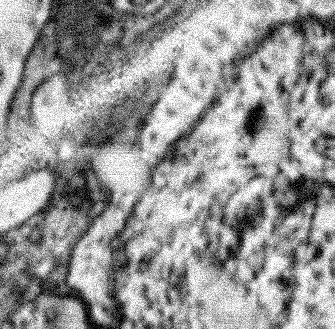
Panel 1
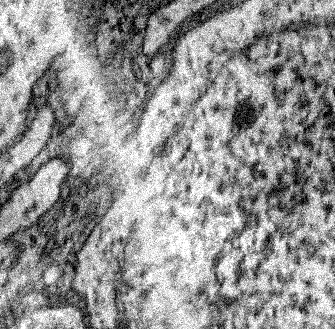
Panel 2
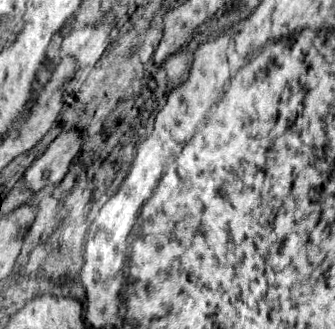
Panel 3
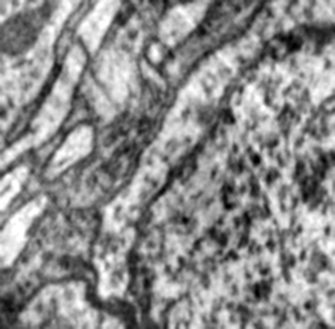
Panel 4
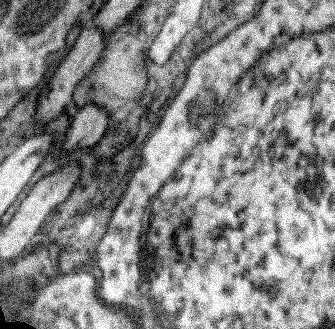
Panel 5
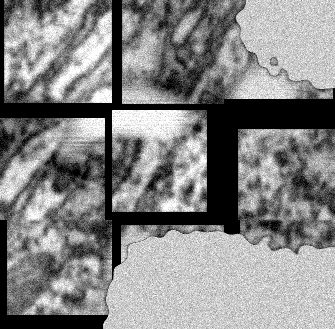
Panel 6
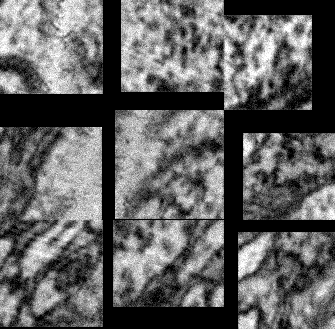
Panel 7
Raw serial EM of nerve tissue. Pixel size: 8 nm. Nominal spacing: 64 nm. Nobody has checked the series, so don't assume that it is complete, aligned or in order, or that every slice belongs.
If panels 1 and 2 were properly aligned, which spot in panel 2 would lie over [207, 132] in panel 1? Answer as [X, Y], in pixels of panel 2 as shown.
[186, 130]

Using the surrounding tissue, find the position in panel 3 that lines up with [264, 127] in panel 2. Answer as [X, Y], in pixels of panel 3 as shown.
[273, 138]

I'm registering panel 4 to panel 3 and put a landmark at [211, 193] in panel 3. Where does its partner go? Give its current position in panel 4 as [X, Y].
[213, 196]

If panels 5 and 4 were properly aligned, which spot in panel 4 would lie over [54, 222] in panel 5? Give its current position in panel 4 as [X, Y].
[56, 221]

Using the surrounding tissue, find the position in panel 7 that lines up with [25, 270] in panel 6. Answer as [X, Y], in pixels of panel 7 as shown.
[256, 207]

